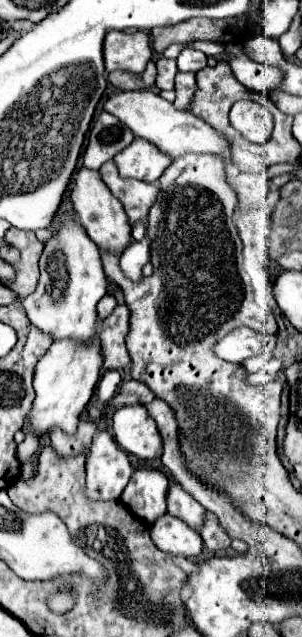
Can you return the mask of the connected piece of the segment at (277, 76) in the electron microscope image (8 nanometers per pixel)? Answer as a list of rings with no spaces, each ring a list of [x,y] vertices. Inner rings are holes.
[[[226,44],[228,50],[228,64],[234,70],[234,76],[248,88],[262,94],[270,94],[274,90],[280,90],[284,72],[278,66],[272,64],[260,64],[256,60],[250,60],[246,54],[242,54],[240,46]]]

